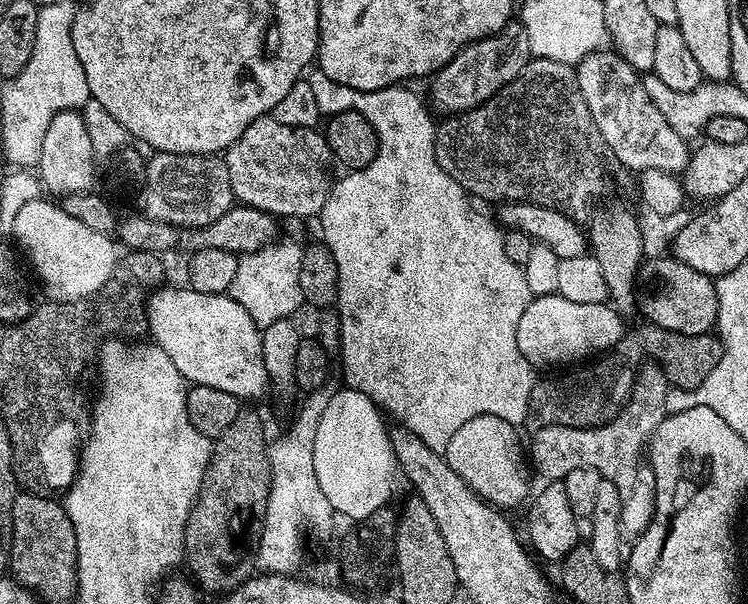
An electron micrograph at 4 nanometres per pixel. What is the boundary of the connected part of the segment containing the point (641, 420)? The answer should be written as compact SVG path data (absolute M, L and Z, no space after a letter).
M648 362L637 372L632 393L628 396L628 401L624 403L623 410L610 422L606 422L597 428L574 428L572 426L536 428L532 436L532 456L530 452L530 464L535 475L537 472L542 478L541 481L544 482L564 482L567 481L566 478L571 472L580 472L583 468L589 468L590 471L597 472L595 474L597 477L614 482L614 486L618 486L621 496L631 497L634 482L642 467L642 457L645 455L648 441L652 439L654 430L658 430L660 423L668 417L666 394L669 387L664 371L655 363Z

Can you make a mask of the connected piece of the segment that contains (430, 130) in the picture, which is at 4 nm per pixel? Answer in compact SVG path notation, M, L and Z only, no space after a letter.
M318 66L309 67L306 79L310 90L314 90L314 98L318 102L318 110L321 114L335 114L338 112L360 112L370 126L374 126L374 134L378 138L378 154L374 162L370 162L365 168L357 168L349 171L348 176L341 180L337 179L333 183L332 191L328 194L328 201L322 213L324 220L323 243L334 254L334 262L338 266L338 294L334 305L338 310L338 321L332 314L324 314L320 320L320 333L318 339L325 348L335 350L340 344L340 362L342 364L343 385L356 389L366 394L382 410L389 412L397 418L395 420L403 427L409 428L430 450L443 454L450 443L450 438L464 422L479 415L497 415L498 418L505 419L506 422L520 426L528 420L528 399L532 393L534 383L534 366L518 350L518 318L522 318L522 310L534 298L530 286L526 286L526 274L523 267L514 262L510 262L506 249L502 246L504 232L498 227L497 221L490 215L483 216L480 212L475 212L468 203L469 197L466 195L464 187L456 181L438 162L434 154L434 138L436 137L437 121L432 120L433 113L420 101L420 96L416 92L411 92L411 87L392 84L389 88L382 90L354 90L350 86L342 86L338 82L330 79Z

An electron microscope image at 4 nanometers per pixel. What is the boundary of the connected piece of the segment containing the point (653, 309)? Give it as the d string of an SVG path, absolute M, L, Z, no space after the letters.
M671 254L645 259L636 274L636 308L649 324L678 334L711 333L716 327L718 294L713 277L686 266Z

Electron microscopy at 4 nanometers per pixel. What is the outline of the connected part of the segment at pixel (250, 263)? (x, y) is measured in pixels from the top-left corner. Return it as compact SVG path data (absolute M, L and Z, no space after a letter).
M280 238L256 252L246 252L239 257L238 274L234 274L230 295L261 329L270 326L270 322L295 317L296 307L301 307L302 297L298 286L301 251L301 245Z

